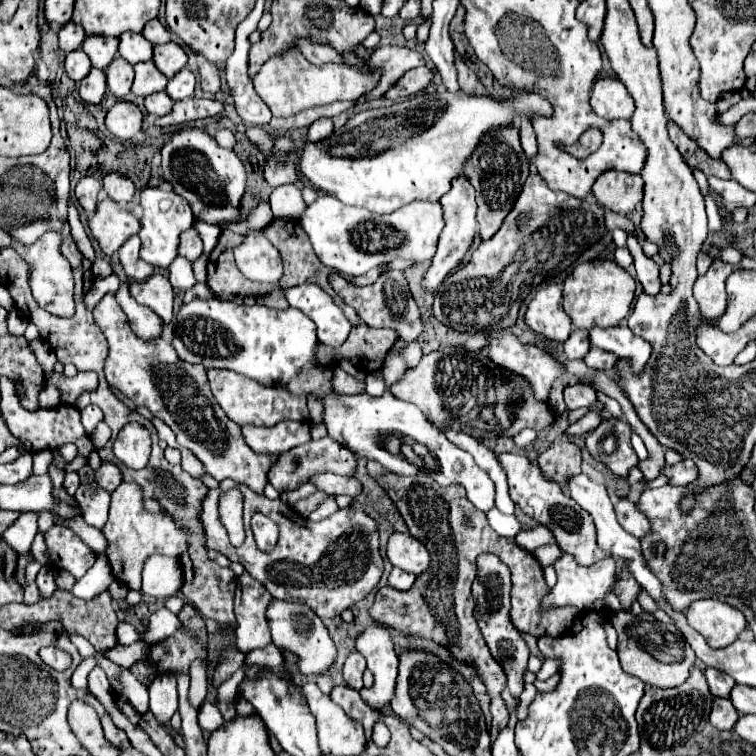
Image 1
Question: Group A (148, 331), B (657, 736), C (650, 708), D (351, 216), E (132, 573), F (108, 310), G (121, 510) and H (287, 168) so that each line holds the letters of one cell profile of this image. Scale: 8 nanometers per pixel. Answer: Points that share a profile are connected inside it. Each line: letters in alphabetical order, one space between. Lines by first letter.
A
B C
D
E G
F
H

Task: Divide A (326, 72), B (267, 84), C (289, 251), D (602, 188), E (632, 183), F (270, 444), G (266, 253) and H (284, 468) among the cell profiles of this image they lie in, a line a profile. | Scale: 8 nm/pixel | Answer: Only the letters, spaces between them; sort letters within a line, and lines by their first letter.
A B
C
D E
F
G
H

